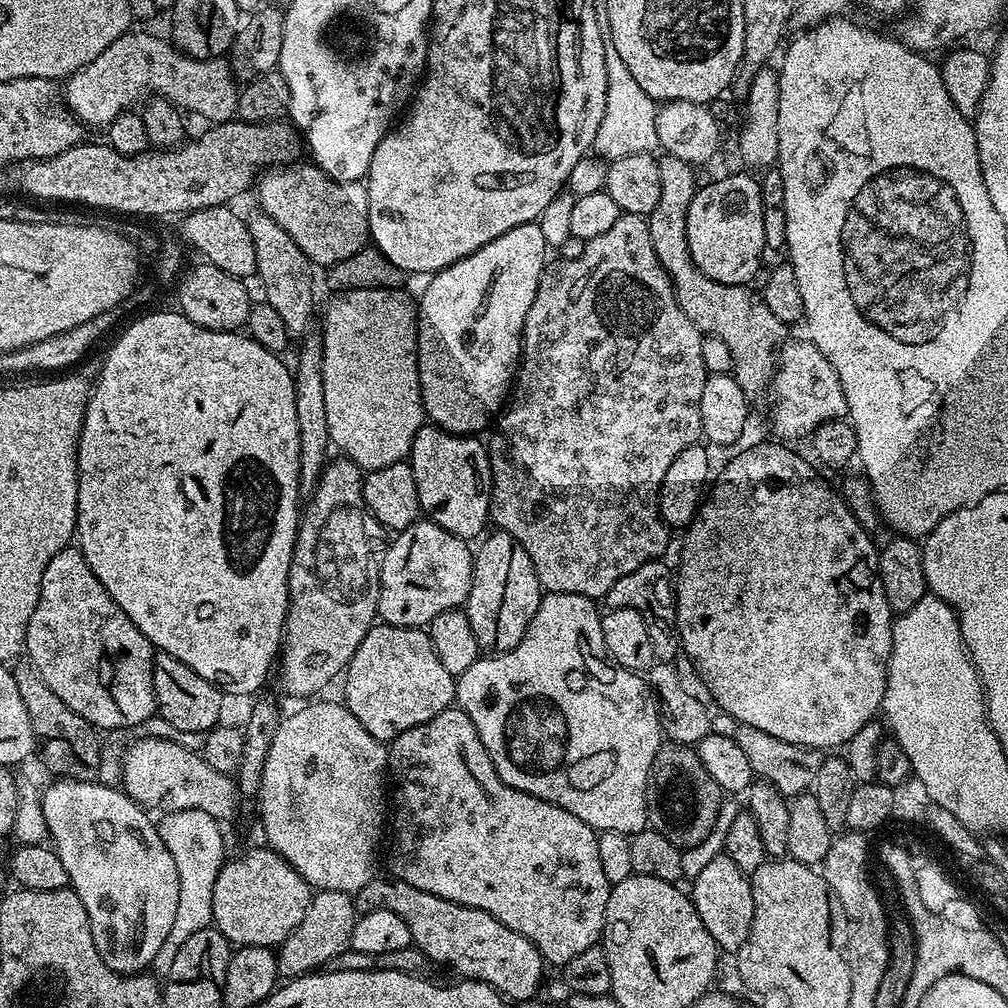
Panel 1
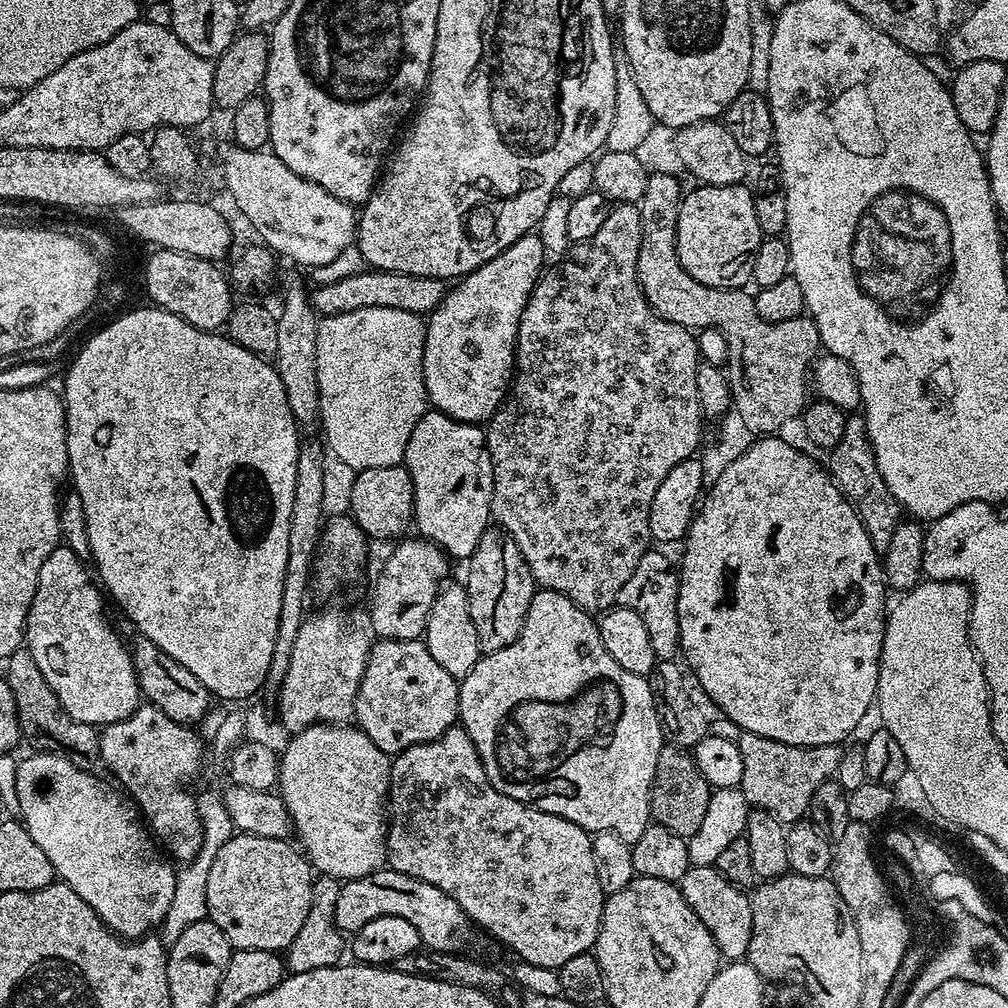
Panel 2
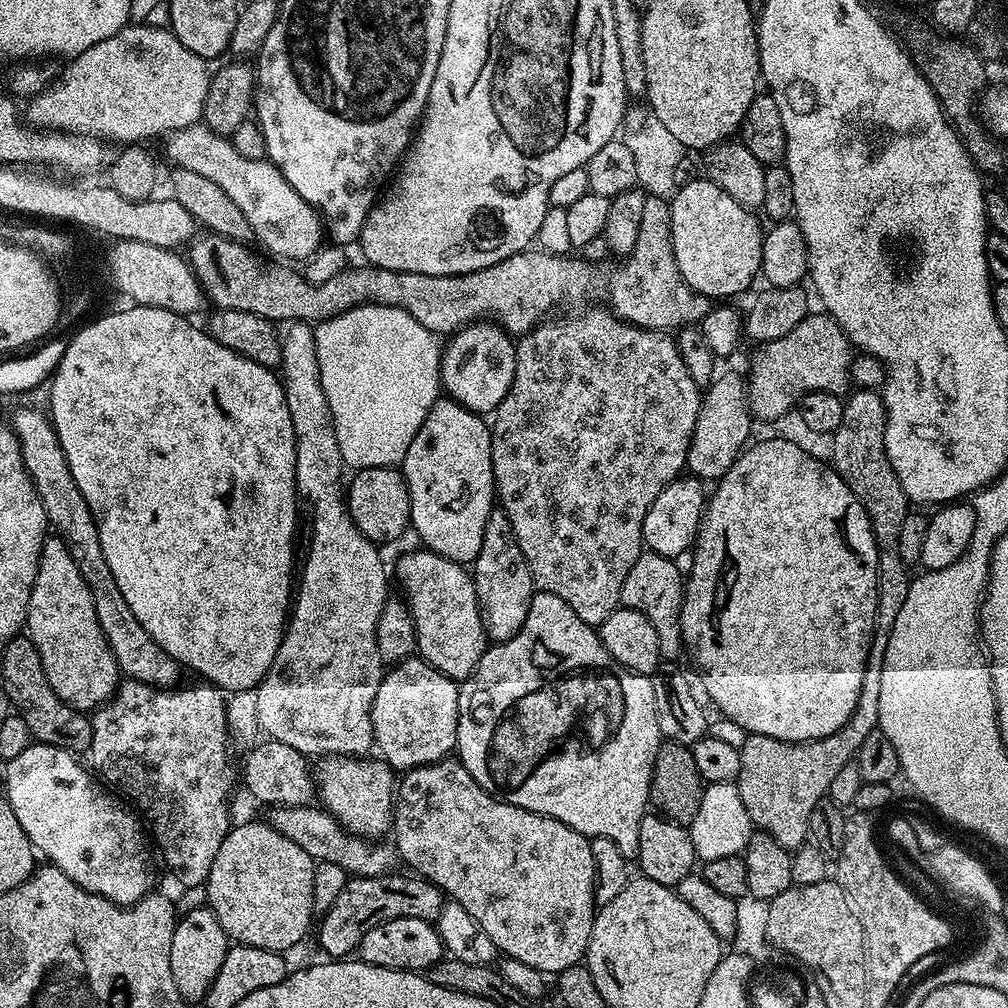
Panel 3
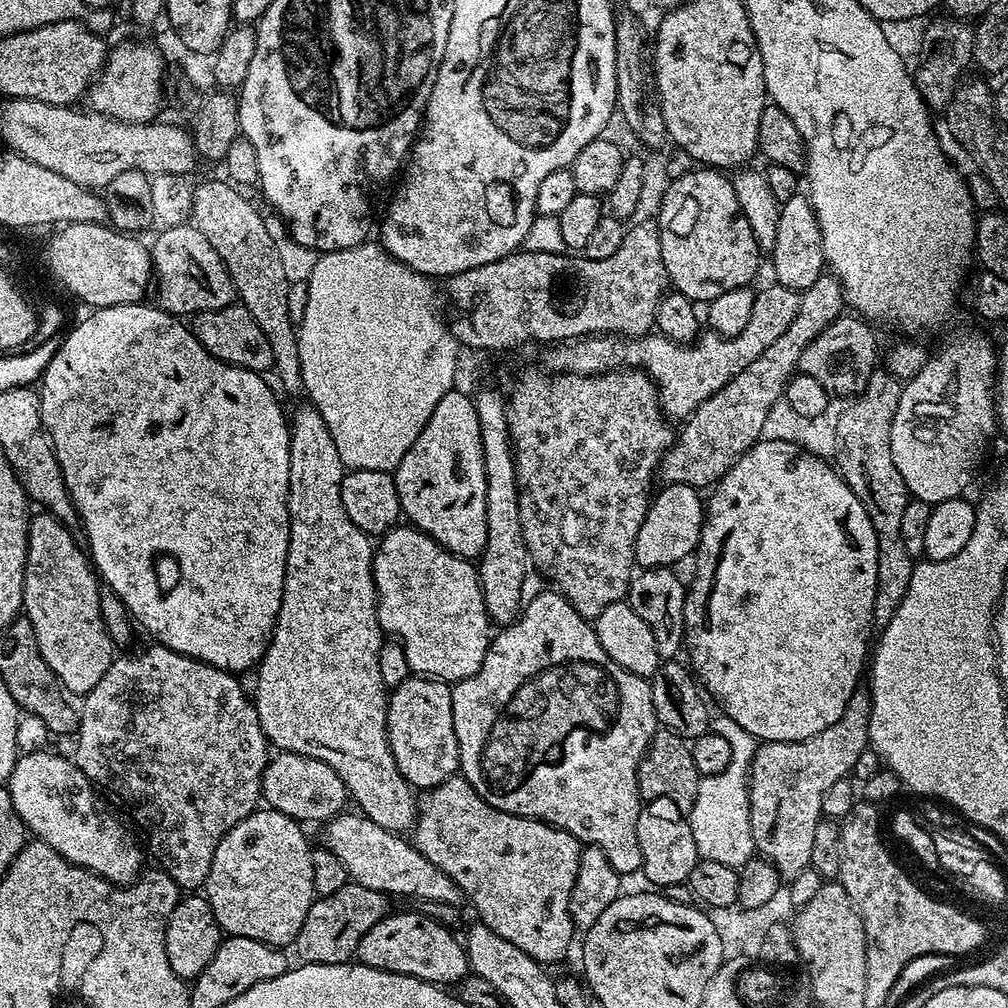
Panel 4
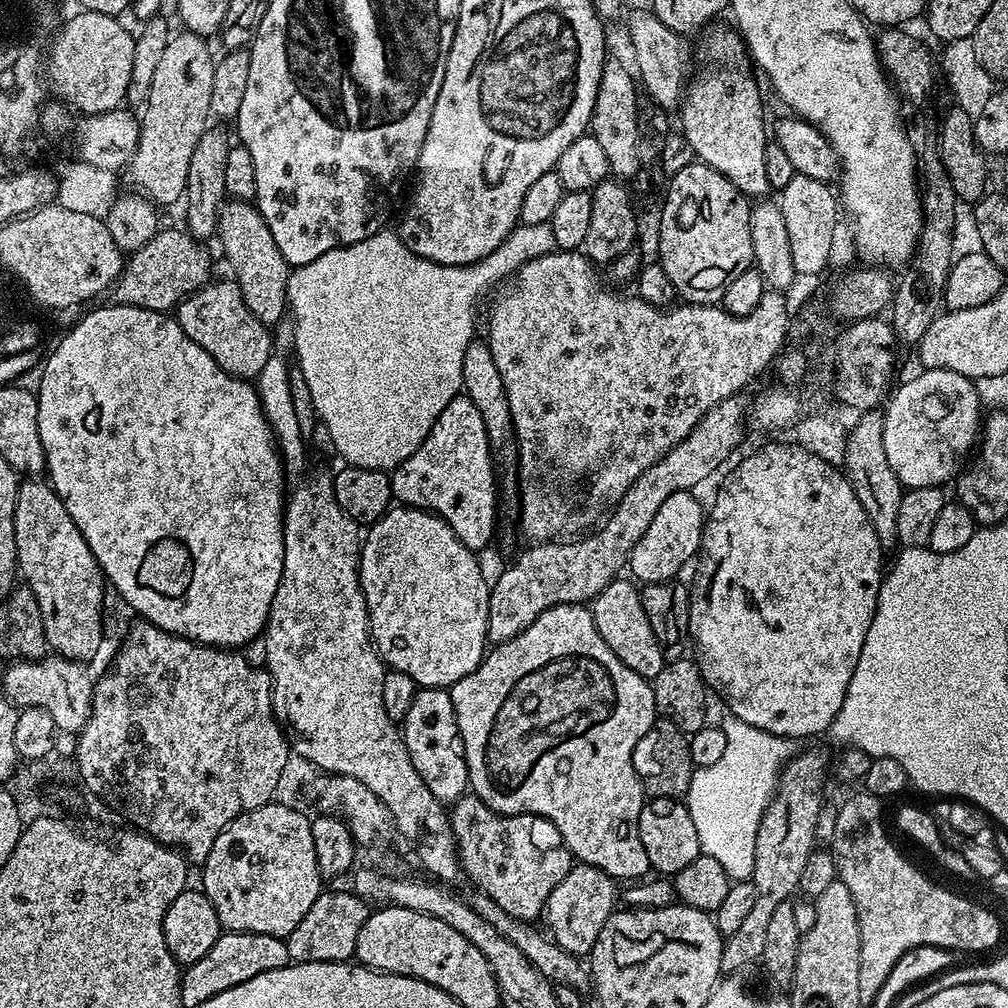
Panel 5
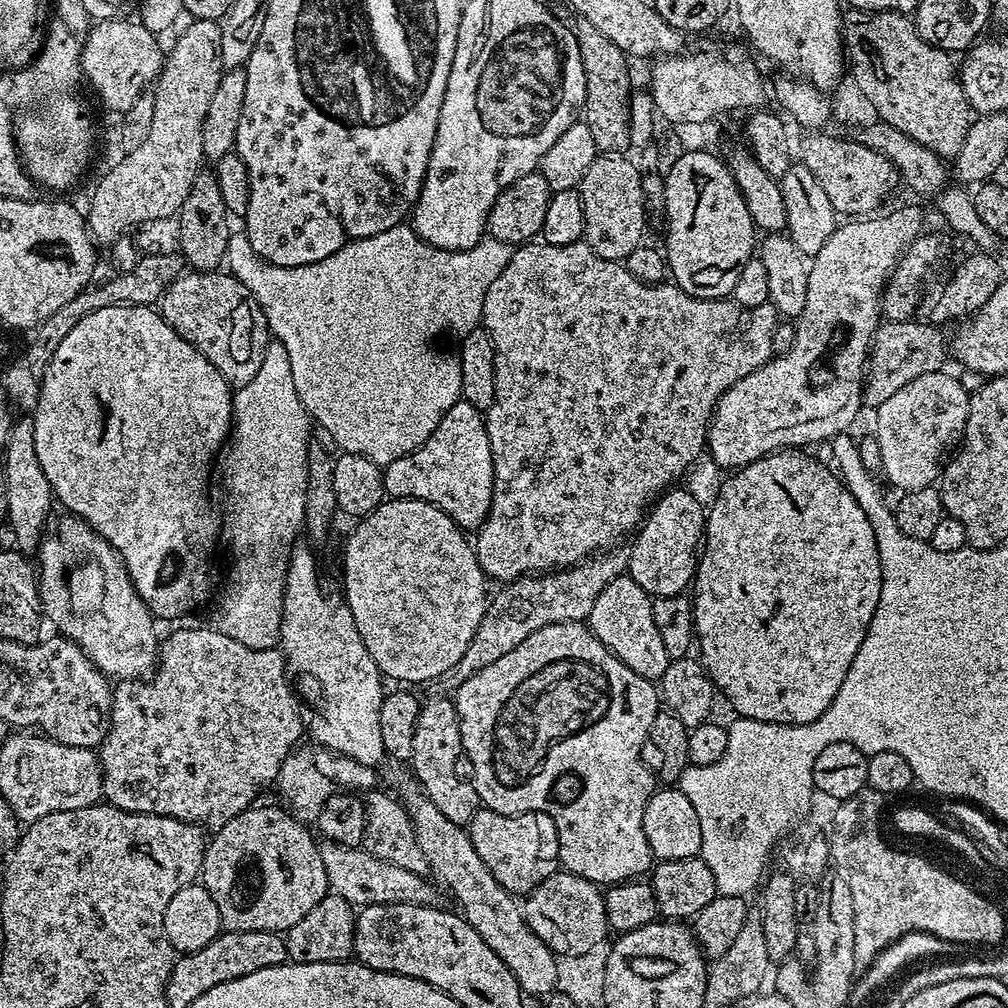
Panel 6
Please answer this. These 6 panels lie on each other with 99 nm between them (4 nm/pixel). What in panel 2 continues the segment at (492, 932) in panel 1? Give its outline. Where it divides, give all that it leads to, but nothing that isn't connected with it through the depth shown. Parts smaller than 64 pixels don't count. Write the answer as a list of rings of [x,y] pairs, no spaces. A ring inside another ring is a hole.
[[[387,866],[362,878],[343,881],[334,916],[336,925],[345,934],[355,934],[366,926],[366,922],[374,922],[374,918],[406,918],[406,922],[418,930],[421,945],[433,952],[459,953],[463,949],[460,947],[464,944],[464,931],[470,928],[462,906],[458,906],[450,894],[438,890],[438,886],[430,886],[430,882],[410,878],[410,874],[395,872]]]

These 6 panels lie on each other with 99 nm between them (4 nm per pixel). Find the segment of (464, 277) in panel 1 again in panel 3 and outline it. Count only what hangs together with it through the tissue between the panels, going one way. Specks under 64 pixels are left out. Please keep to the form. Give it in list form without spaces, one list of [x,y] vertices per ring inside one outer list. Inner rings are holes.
[[[491,322],[470,323],[455,333],[443,345],[443,349],[444,353],[440,359],[440,382],[443,391],[451,399],[456,400],[462,406],[466,406],[472,412],[495,413],[496,407],[502,402],[502,398],[506,398],[506,394],[514,382],[516,346],[513,337],[509,336],[503,328]]]

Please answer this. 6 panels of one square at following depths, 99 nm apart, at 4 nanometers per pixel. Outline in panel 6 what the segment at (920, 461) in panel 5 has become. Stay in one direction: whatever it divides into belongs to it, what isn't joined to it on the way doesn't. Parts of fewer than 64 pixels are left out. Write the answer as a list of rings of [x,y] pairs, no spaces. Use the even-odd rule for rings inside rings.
[[[941,370],[914,378],[914,382],[902,386],[898,394],[886,398],[886,402],[875,409],[876,444],[880,447],[880,464],[884,467],[883,479],[900,488],[901,493],[935,485],[942,471],[942,461],[963,437],[970,393],[963,389],[955,375],[946,373]]]

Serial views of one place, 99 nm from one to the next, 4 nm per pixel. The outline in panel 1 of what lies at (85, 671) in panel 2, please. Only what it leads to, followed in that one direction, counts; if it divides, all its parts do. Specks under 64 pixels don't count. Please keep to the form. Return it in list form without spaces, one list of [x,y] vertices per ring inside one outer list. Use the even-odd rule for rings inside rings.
[[[66,547],[58,554],[54,554],[54,558],[50,558],[50,566],[46,566],[46,574],[42,574],[38,606],[34,606],[34,614],[30,614],[30,626],[26,626],[24,652],[27,659],[31,660],[38,670],[42,682],[46,682],[46,686],[50,686],[50,690],[54,690],[54,694],[58,694],[58,698],[62,698],[62,702],[66,702],[66,706],[70,706],[70,710],[74,710],[74,714],[86,718],[86,722],[90,722],[93,728],[97,730],[103,730],[103,728],[136,728],[139,724],[146,723],[151,716],[157,715],[154,686],[152,685],[152,658],[154,655],[152,643],[136,629],[134,622],[120,609],[118,602],[114,602],[114,598],[110,598],[106,586],[102,586],[102,582],[98,582],[94,570],[90,570],[90,566],[84,555],[80,553],[79,547]]]

